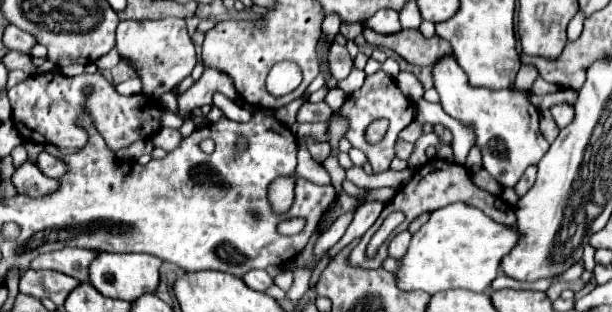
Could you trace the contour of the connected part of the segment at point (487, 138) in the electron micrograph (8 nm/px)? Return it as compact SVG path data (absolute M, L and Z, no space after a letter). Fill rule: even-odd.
M447 53L443 59L439 59L433 65L431 75L445 113L475 129L477 145L483 151L483 167L503 187L515 187L523 171L529 165L539 163L549 149L549 143L539 131L539 111L533 107L527 93L519 89L489 91L471 87L465 71L459 67L453 53Z

